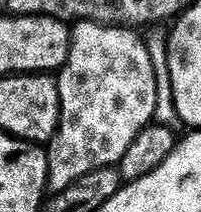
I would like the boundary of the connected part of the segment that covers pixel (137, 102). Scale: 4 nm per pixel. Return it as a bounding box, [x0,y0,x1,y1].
[47,20,157,190]

